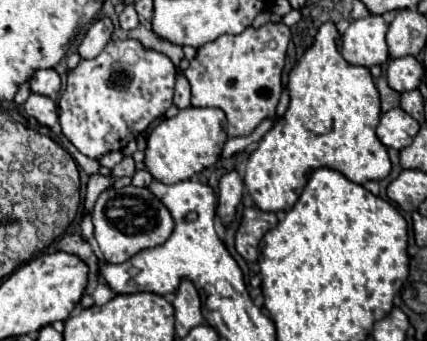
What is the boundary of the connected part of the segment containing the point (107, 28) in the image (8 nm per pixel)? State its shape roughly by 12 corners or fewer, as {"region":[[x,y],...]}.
{"region":[[97,19],[79,45],[83,59],[97,57],[113,33],[111,19]]}

